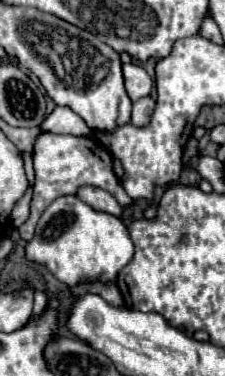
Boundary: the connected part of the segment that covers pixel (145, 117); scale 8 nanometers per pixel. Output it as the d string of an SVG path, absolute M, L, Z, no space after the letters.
M145 96L145 100L137 100L133 104L133 116L131 116L131 124L137 128L143 128L151 122L155 110L155 100L151 96Z

